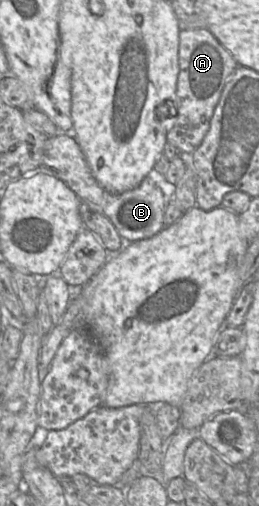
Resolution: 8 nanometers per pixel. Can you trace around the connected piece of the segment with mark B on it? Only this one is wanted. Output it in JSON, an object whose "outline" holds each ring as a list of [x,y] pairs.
{"outline":[[[72,132],[47,138],[40,167],[44,167],[65,182],[81,201],[108,217],[124,242],[133,243],[153,237],[165,228],[164,215],[167,201],[161,188],[150,177],[146,177],[132,190],[120,194],[108,192],[93,177]]]}

